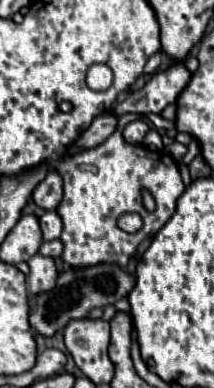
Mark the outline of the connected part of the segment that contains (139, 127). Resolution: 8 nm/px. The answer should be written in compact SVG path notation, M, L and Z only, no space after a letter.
M138 119L138 121L132 121L132 123L128 123L126 125L126 129L124 129L124 139L128 141L128 143L142 143L142 139L144 139L144 135L148 133L148 125L142 121L142 119Z

